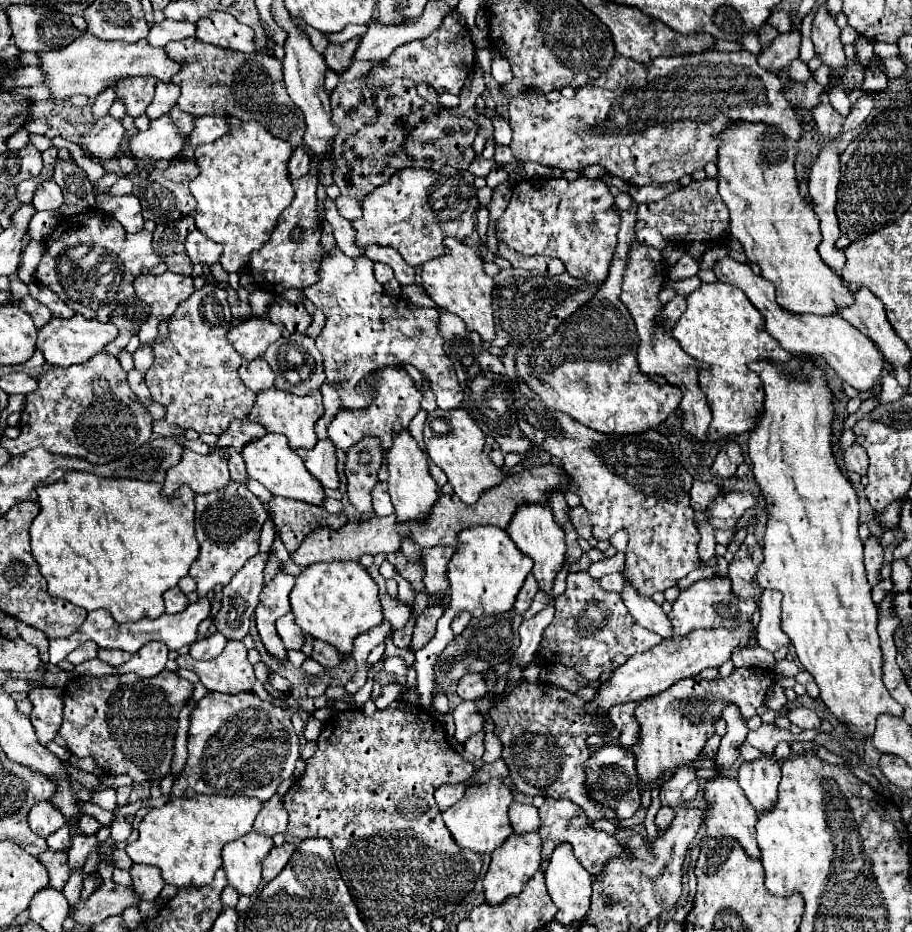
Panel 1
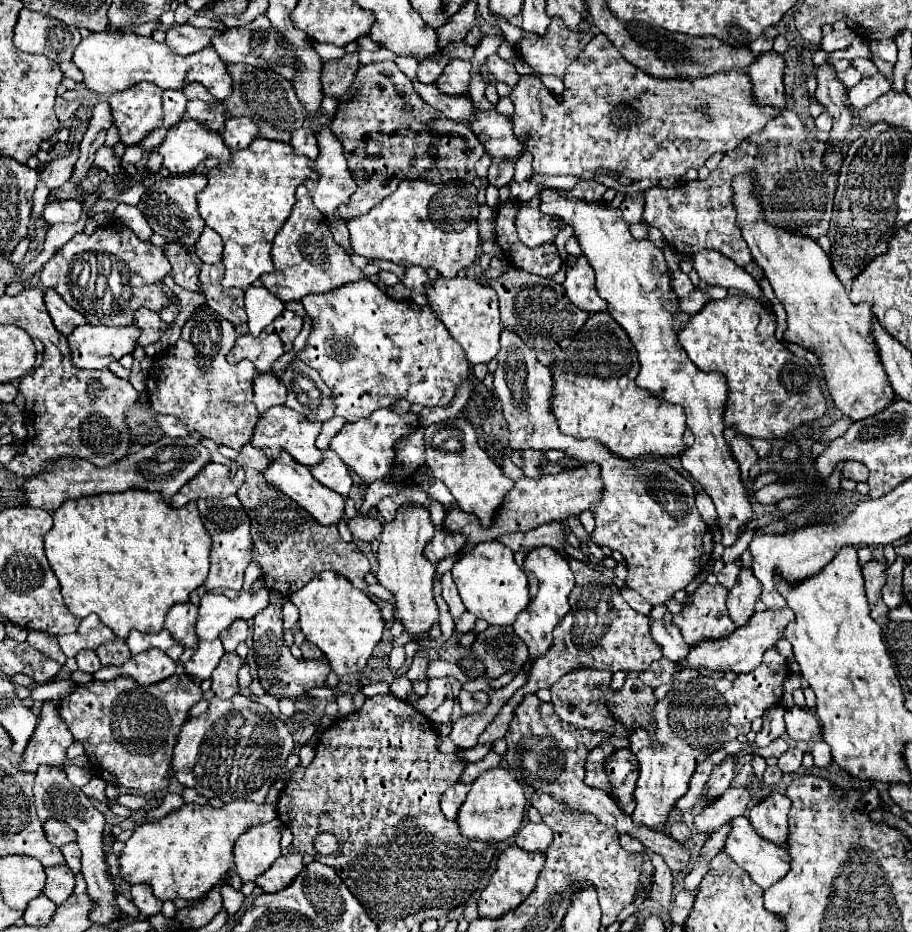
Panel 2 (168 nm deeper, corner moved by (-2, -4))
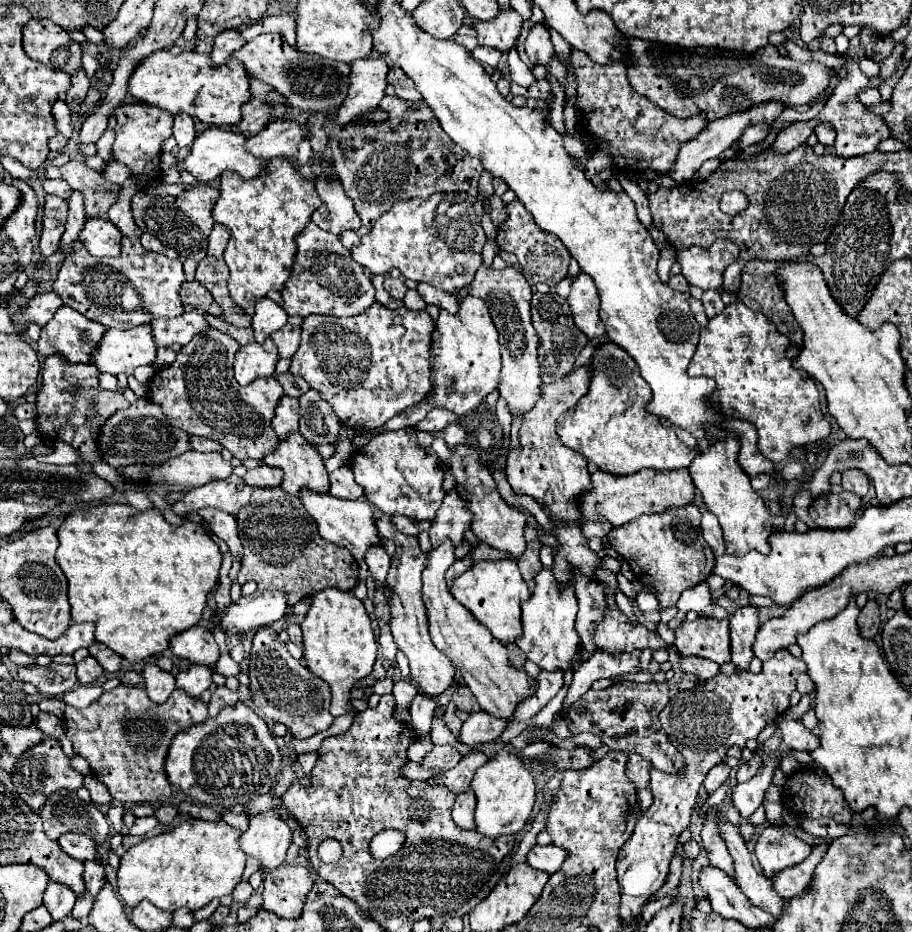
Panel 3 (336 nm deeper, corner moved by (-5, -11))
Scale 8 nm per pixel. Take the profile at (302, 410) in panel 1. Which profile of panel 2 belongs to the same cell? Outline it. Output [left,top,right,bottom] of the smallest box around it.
[251,405,321,467]

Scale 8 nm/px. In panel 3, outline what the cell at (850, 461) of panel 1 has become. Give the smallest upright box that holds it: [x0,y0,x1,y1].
[842,470,870,496]

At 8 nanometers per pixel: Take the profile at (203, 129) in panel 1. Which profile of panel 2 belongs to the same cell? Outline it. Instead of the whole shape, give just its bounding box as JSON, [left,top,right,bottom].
[221,117,259,151]

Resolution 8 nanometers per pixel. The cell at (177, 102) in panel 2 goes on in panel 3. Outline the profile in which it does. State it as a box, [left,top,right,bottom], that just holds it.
[174,112,196,148]

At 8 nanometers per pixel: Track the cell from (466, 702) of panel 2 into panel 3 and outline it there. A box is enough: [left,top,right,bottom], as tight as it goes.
[460,712,506,744]

